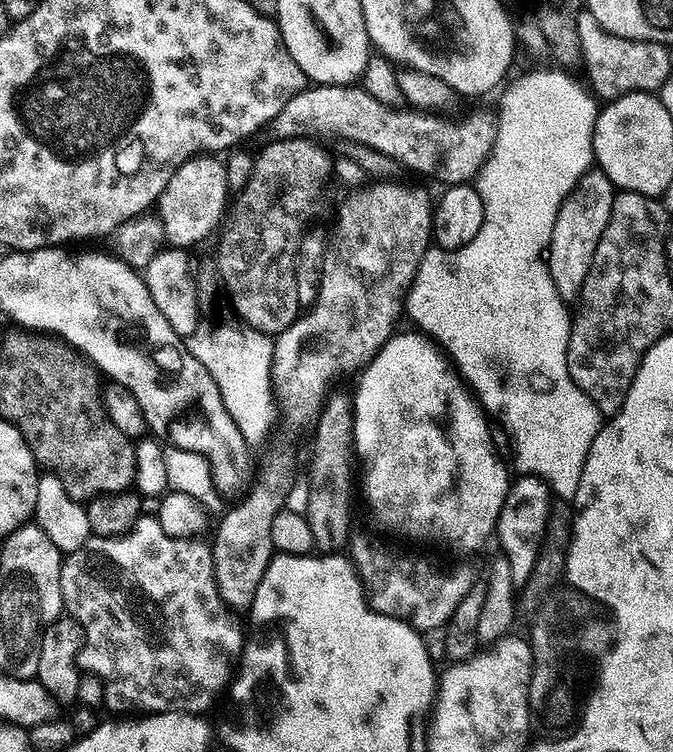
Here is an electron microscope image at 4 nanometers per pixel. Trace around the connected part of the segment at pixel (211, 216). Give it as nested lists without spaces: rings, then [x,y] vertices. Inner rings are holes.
[[[216,154],[191,156],[185,164],[178,166],[158,201],[158,215],[164,223],[167,243],[173,248],[188,250],[191,244],[206,239],[212,231],[213,235],[221,227],[229,200],[225,161]]]

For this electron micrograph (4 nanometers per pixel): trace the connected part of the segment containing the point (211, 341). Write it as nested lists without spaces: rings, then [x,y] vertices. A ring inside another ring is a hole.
[[[197,323],[196,329],[191,336],[187,337],[188,350],[193,352],[206,366],[206,370],[214,378],[220,392],[248,392],[248,388],[264,388],[267,392],[273,391],[272,385],[272,345],[274,343],[271,335],[256,332],[253,328],[239,326],[235,328],[232,324],[204,324]]]

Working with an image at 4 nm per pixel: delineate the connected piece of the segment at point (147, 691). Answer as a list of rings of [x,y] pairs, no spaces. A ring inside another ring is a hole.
[[[141,515],[130,532],[122,536],[90,535],[81,548],[67,553],[60,565],[60,589],[64,599],[64,612],[78,622],[84,632],[84,642],[76,655],[77,665],[85,673],[92,673],[104,683],[104,705],[112,714],[151,714],[153,712],[195,712],[207,713],[207,708],[216,700],[220,691],[229,687],[237,667],[238,658],[243,657],[246,632],[240,629],[232,617],[233,609],[224,604],[220,597],[220,585],[216,582],[212,549],[203,539],[187,536],[171,536],[162,530],[155,515]]]

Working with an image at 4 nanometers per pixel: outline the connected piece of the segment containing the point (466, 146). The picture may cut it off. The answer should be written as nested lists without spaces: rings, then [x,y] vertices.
[[[317,84],[306,86],[286,106],[278,117],[279,135],[284,138],[299,133],[304,138],[337,136],[337,141],[349,140],[373,147],[388,155],[397,165],[433,176],[444,186],[467,184],[480,175],[480,168],[492,154],[496,141],[498,116],[476,108],[457,120],[448,116],[435,116],[432,110],[417,110],[411,106],[393,106],[370,98],[363,87],[347,84]]]

